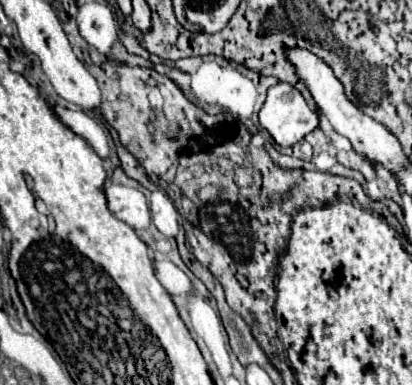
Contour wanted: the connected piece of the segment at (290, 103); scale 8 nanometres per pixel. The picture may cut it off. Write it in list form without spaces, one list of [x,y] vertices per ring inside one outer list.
[[[278,83],[268,89],[266,103],[258,117],[260,125],[282,147],[302,141],[320,125],[318,113],[310,109],[302,93],[290,83]]]

